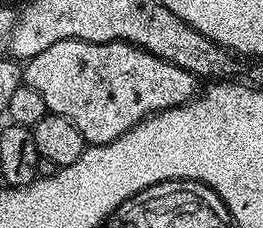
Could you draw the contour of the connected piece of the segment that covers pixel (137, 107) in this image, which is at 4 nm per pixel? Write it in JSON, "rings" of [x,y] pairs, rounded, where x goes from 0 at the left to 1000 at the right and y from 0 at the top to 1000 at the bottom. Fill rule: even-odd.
{"rings":[[[293,171],[221,180],[190,197],[190,215],[160,215],[160,232],[103,263],[87,303],[87,377],[137,395],[160,443],[175,443],[194,500],[281,531],[281,548],[297,548],[297,583],[312,583],[335,636],[433,618],[567,504],[692,465],[753,399],[753,351],[726,311],[677,303],[677,285],[646,285],[646,268],[616,268],[586,250],[586,232],[555,232],[555,215],[490,189],[346,189]]]}

